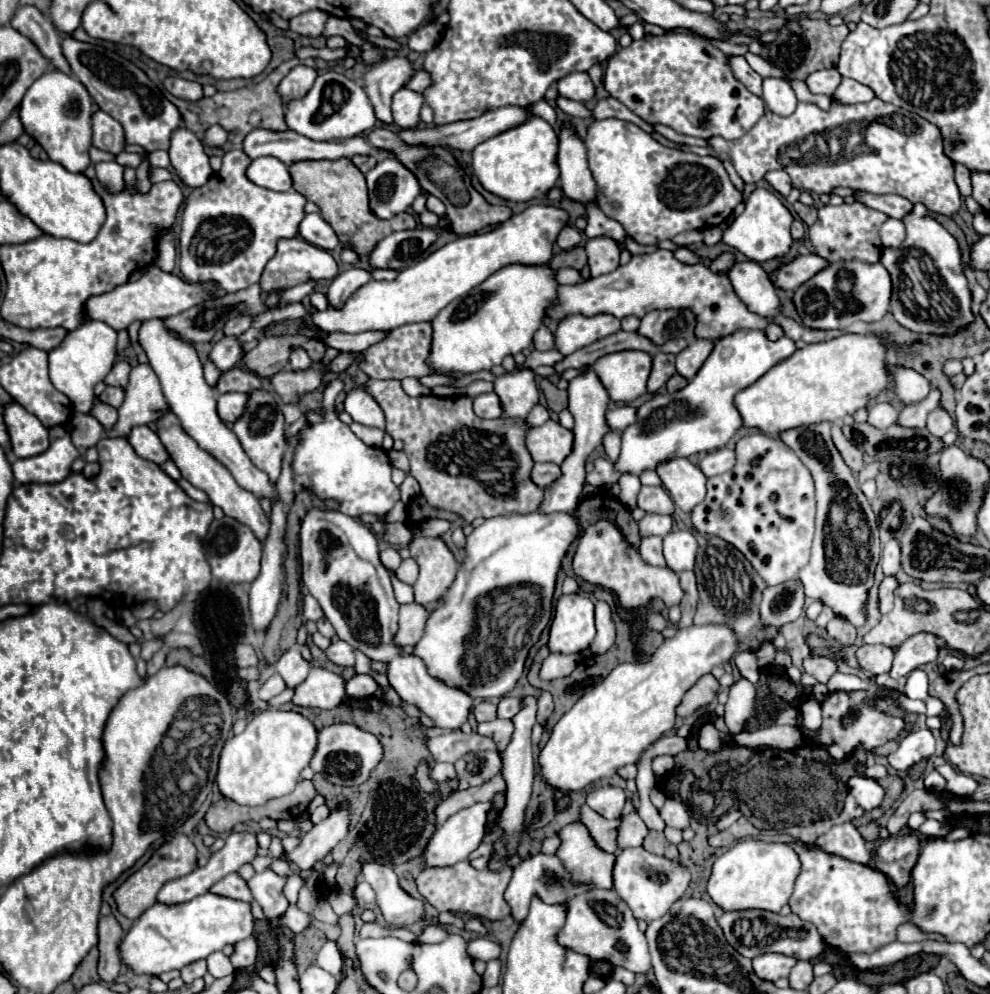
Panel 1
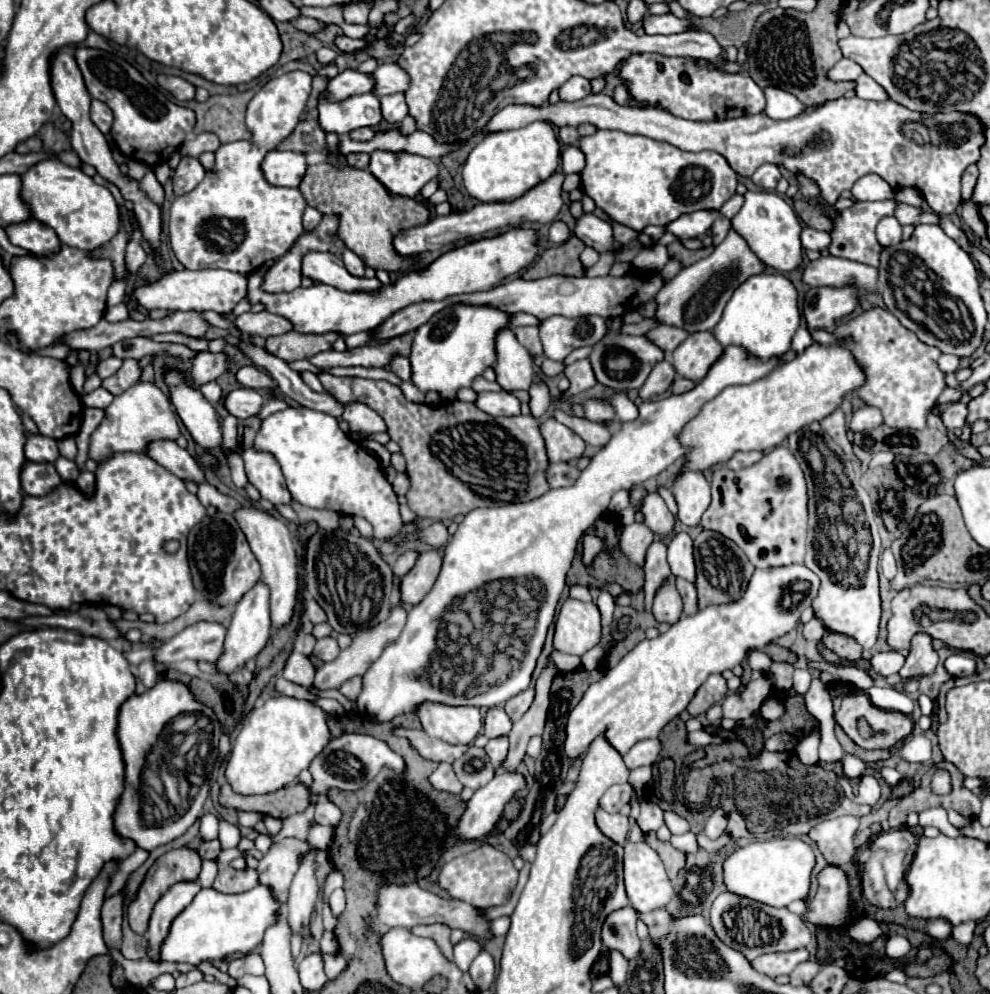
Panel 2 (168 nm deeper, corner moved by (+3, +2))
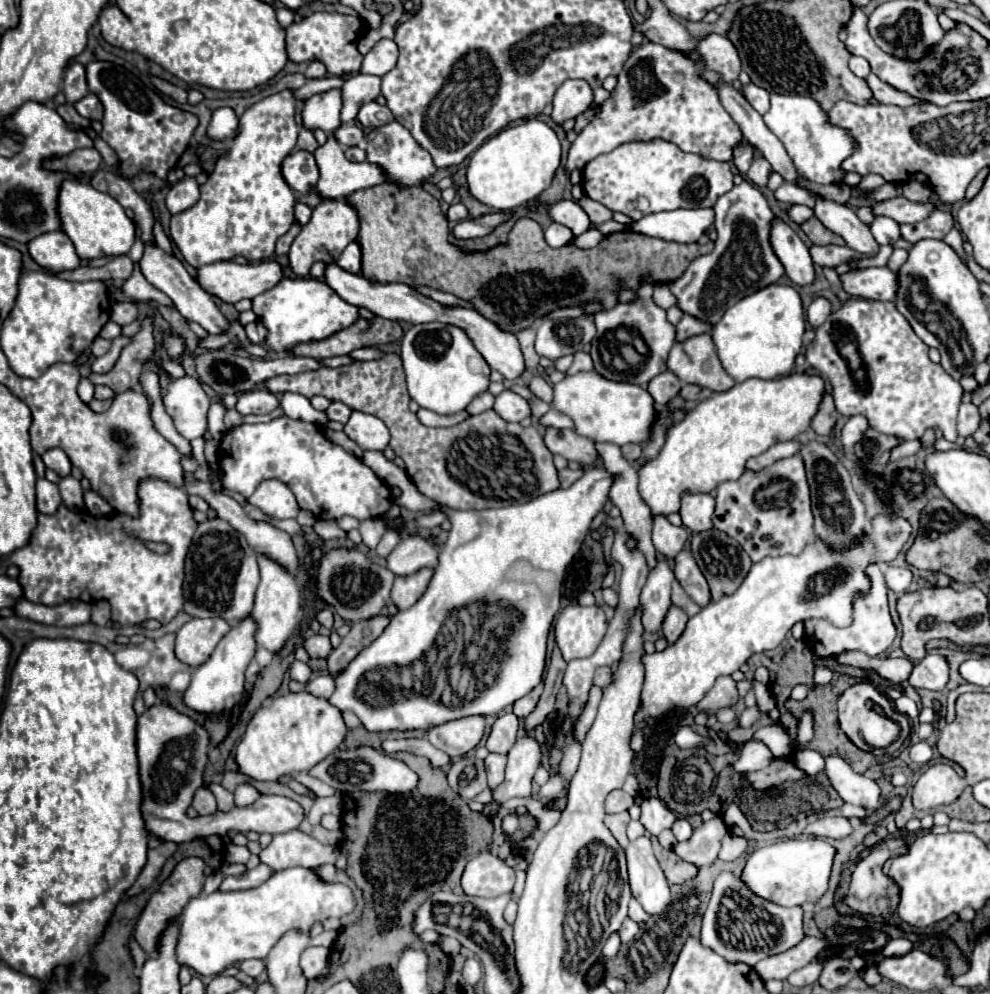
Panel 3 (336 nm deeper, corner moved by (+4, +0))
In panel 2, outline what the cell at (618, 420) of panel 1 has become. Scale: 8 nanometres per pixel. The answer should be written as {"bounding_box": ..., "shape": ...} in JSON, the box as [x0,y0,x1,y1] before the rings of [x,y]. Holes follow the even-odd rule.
{"bounding_box":[585,401,615,425],"shape":[[[587,401],[585,403],[585,417],[589,421],[609,425],[615,419],[615,409],[607,401]]]}

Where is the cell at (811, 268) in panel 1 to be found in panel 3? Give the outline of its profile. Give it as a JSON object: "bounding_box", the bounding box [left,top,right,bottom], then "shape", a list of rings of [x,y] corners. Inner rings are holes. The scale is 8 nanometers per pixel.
{"bounding_box":[840,267,898,301],"shape":[[[870,267],[862,271],[852,271],[840,275],[840,279],[844,291],[854,297],[894,301],[898,293],[898,273],[888,267]]]}

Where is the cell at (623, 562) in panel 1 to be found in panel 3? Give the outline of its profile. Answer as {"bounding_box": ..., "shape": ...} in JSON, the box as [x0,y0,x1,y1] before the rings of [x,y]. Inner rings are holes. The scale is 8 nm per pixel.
{"bounding_box":[662,605,688,643],"shape":[[[672,605],[672,609],[668,611],[668,617],[664,619],[664,625],[662,625],[662,633],[666,637],[668,643],[674,643],[678,641],[678,637],[684,633],[686,629],[686,623],[688,623],[688,615],[682,611],[682,609],[676,609]]]}

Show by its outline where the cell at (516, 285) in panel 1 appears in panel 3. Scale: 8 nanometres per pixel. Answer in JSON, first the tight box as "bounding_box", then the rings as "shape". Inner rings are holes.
{"bounding_box":[402,321,488,415],"shape":[[[434,321],[410,327],[402,337],[402,361],[410,399],[438,415],[460,413],[472,399],[488,391],[488,363],[468,341],[468,335],[454,325]]]}

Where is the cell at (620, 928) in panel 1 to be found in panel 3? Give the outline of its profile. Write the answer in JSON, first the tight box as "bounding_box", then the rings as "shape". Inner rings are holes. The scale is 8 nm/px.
{"bounding_box":[618,917,640,943],"shape":[[[626,917],[624,923],[622,923],[622,927],[618,929],[618,935],[620,935],[622,943],[632,943],[632,941],[636,941],[638,933],[640,933],[640,927],[638,927],[638,923],[632,921],[630,917]]]}

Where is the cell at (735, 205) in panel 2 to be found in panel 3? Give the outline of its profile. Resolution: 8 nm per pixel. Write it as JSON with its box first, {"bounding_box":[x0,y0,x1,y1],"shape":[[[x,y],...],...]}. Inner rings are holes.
{"bounding_box":[668,179,784,325],"shape":[[[744,179],[744,183],[734,185],[716,201],[714,211],[714,225],[718,231],[714,251],[694,259],[686,269],[684,277],[668,285],[678,299],[678,307],[684,313],[694,315],[710,325],[716,325],[720,321],[720,317],[730,305],[730,295],[736,295],[736,301],[740,301],[742,297],[776,283],[784,273],[784,267],[770,245],[774,213],[770,211],[764,195],[758,187],[754,187],[754,183]]]}

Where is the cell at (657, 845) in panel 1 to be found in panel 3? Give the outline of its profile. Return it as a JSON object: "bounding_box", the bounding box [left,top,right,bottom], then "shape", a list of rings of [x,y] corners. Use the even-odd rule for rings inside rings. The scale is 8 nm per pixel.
{"bounding_box":[652,837,698,885],"shape":[[[652,837],[652,845],[654,845],[654,855],[656,855],[670,885],[674,885],[674,883],[682,885],[698,875],[698,869],[692,863],[682,861],[672,849],[664,849],[656,837]]]}

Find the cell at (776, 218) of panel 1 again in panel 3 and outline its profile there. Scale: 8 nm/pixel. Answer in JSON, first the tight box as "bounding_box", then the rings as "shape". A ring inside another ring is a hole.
{"bounding_box":[770,219,816,285],"shape":[[[780,219],[772,221],[772,237],[770,237],[772,249],[776,257],[782,261],[786,275],[796,285],[810,285],[816,277],[814,263],[810,257],[808,247],[802,243],[802,239],[792,231],[790,225],[786,225]]]}

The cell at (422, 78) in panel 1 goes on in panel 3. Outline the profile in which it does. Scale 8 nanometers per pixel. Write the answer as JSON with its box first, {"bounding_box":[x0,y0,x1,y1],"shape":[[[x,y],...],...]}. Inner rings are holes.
{"bounding_box":[340,73,380,123],"shape":[[[356,73],[354,77],[346,77],[342,89],[342,111],[340,111],[340,119],[344,123],[350,123],[356,119],[358,109],[368,103],[374,101],[380,95],[380,77],[376,75],[362,75]]]}

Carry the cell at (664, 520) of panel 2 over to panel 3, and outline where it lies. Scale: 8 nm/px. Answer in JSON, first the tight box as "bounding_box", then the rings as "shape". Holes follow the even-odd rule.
{"bounding_box":[652,517,688,559],"shape":[[[656,517],[652,529],[652,541],[660,557],[674,559],[684,549],[688,533],[684,527],[674,527],[666,517]]]}

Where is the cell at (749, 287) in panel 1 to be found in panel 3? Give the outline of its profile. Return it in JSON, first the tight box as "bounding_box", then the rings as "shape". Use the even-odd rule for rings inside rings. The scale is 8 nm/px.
{"bounding_box":[712,285,804,383],"shape":[[[768,285],[730,307],[714,325],[712,339],[724,371],[742,383],[750,377],[776,379],[792,371],[794,361],[802,349],[804,309],[796,289],[788,285]]]}

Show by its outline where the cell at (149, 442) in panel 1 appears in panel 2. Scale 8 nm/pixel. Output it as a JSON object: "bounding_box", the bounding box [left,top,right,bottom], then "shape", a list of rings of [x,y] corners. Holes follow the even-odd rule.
{"bounding_box":[147,439,205,483],"shape":[[[169,439],[149,441],[147,455],[183,481],[187,481],[187,479],[195,481],[195,483],[205,481],[203,471],[197,467],[195,459],[183,447],[179,447],[175,441],[169,441]]]}

